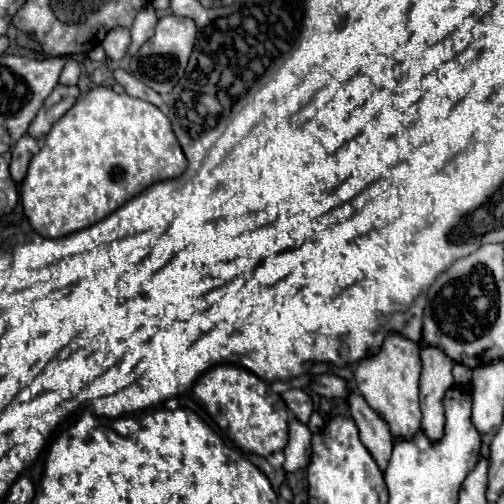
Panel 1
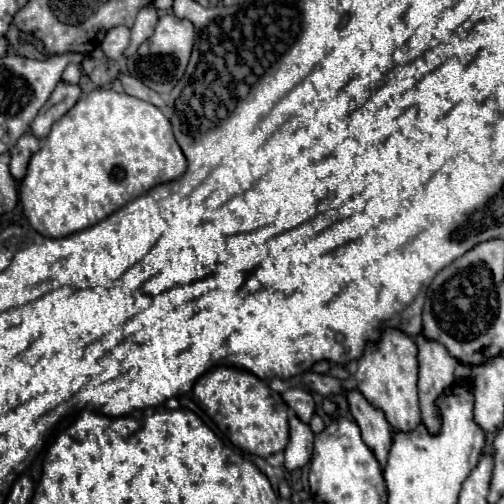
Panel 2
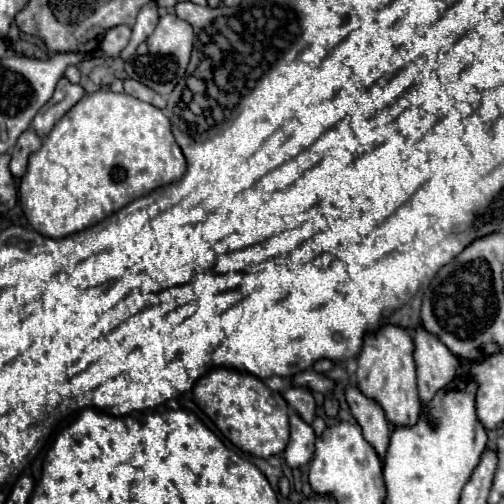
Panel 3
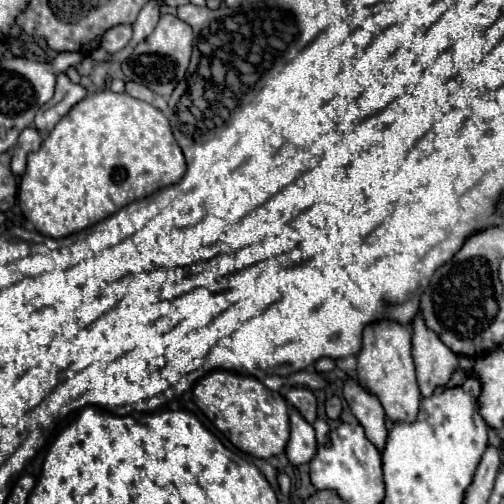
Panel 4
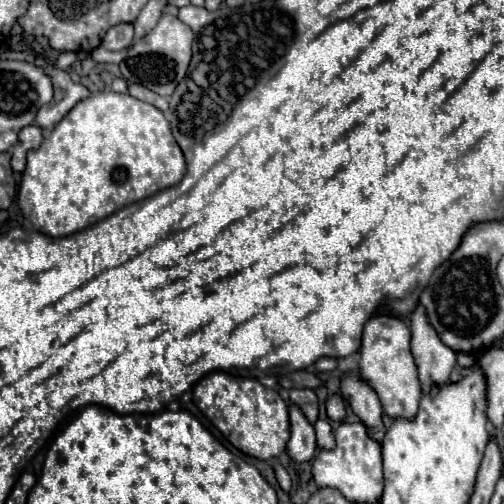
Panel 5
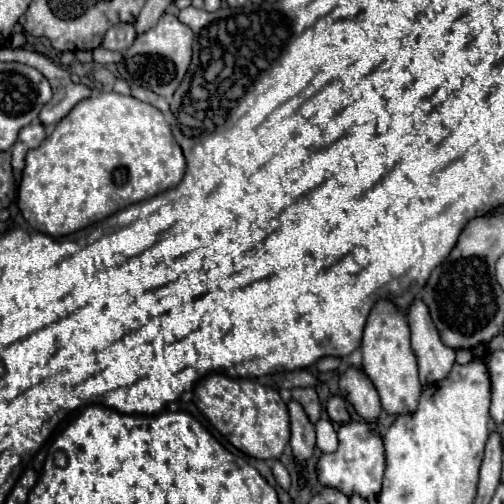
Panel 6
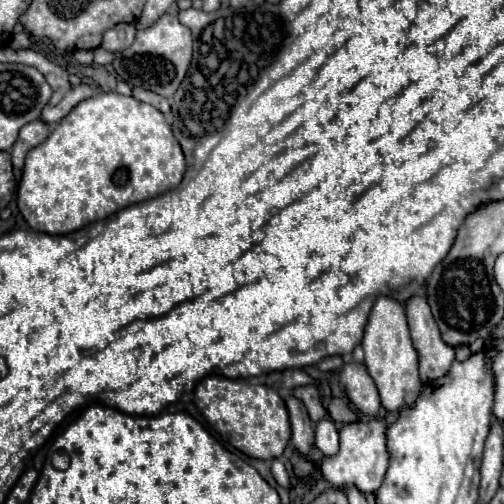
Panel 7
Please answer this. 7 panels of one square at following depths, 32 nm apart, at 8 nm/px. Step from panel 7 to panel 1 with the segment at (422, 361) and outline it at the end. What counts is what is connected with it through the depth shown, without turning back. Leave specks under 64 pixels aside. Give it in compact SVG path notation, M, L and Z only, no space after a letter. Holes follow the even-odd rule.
M426 346L420 352L422 376L420 376L420 406L422 406L422 430L428 440L436 442L444 436L444 404L442 398L452 388L454 362L440 348Z

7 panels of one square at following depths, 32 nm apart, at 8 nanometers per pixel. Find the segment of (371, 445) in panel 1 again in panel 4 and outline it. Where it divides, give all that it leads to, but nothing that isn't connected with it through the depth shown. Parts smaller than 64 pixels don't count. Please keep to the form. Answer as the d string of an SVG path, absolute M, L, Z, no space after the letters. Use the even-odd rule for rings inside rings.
M348 380L344 384L344 398L352 410L352 414L358 418L360 426L364 428L368 440L382 452L386 444L386 420L384 420L384 410L382 404L378 402L376 396L366 392L358 382Z

